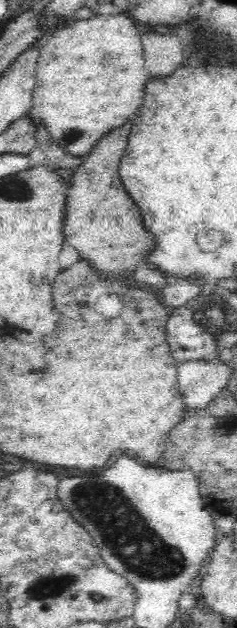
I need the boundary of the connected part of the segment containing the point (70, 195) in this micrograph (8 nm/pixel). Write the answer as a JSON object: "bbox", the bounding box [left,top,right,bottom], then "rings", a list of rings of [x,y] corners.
{"bbox":[63,125,158,283],"rings":[[[128,125],[114,129],[82,158],[82,163],[74,169],[71,182],[68,182],[63,209],[64,243],[75,247],[99,278],[110,283],[134,279],[134,271],[147,263],[158,247],[154,233],[142,223],[138,203],[132,199],[118,173],[128,135]]]}

